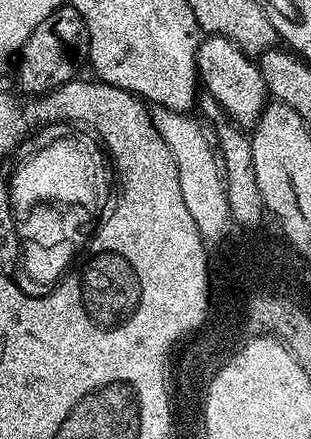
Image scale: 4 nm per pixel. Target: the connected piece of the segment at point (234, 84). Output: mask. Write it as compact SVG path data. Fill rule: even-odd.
M205 35L196 55L196 71L207 95L220 104L220 111L231 123L251 129L258 122L264 105L269 103L268 87L260 73L259 63L241 50L229 36Z

